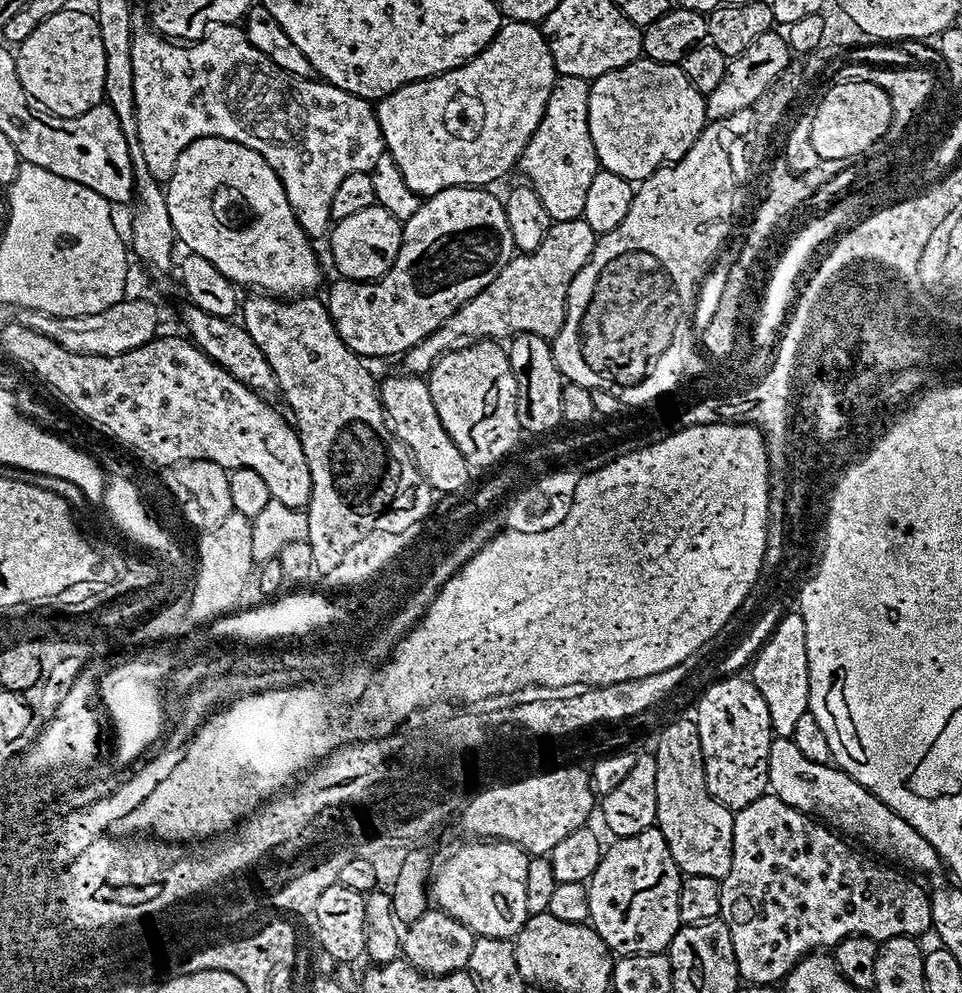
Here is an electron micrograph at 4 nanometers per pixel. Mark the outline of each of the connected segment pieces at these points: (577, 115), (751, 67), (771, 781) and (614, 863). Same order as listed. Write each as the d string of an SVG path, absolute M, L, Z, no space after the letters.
M557 75L549 101L545 104L545 112L533 136L529 138L531 144L540 140L540 152L532 156L532 172L523 175L523 179L532 185L538 198L542 198L542 206L546 206L553 221L583 217L586 190L590 190L590 182L594 182L594 174L598 171L588 121L589 87L589 81L582 78Z
M773 30L766 34L761 34L759 38L742 54L731 57L728 62L726 74L722 74L722 82L718 82L718 87L713 92L707 93L705 114L707 119L712 122L722 122L727 116L733 116L736 112L749 111L756 103L758 98L778 78L778 74L785 72L790 67L790 58L793 59L794 53L788 47L788 41L779 31Z
M773 735L770 742L768 787L771 795L786 802L786 806L801 810L816 808L815 815L823 823L853 841L861 840L869 848L865 849L877 857L897 860L892 862L905 864L900 865L905 869L917 868L920 872L932 872L936 867L941 867L942 861L934 846L930 846L930 842L926 842L926 838L922 838L922 834L918 834L918 830L914 830L906 818L890 810L890 806L882 803L874 793L863 788L841 768L831 763L810 762L810 758L806 758L806 754L802 754L802 750L798 750L796 743L787 736Z
M653 826L633 836L619 837L603 849L591 880L587 881L590 898L588 920L604 940L605 946L620 956L637 956L647 952L664 952L676 931L682 926L678 914L678 890L682 873L668 849L659 827Z

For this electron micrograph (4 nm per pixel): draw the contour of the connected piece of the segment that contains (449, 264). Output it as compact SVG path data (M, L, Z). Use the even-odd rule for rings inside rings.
M454 187L434 193L424 200L428 208L422 208L424 212L420 212L420 216L416 216L416 220L410 217L409 220L403 221L402 226L407 228L408 236L403 233L400 234L400 249L394 258L392 268L385 276L380 277L378 280L367 282L362 280L345 280L343 278L337 279L337 284L329 290L328 296L326 295L326 303L328 305L328 313L332 316L332 321L336 327L336 333L342 338L342 342L349 350L355 352L361 358L396 355L396 357L399 357L401 354L408 352L415 344L423 342L433 330L451 318L466 301L477 296L479 292L483 292L486 286L490 286L490 282L494 282L494 278L498 278L498 274L508 265L508 261L512 259L514 254L508 251L510 226L506 222L506 214L504 213L501 197L495 195L494 199L488 200L491 193L488 190L481 190L479 187ZM480 204L484 204L484 208L492 208L492 212L480 212Z

